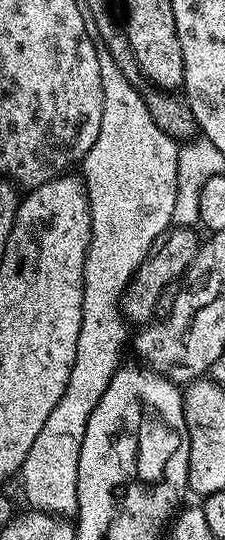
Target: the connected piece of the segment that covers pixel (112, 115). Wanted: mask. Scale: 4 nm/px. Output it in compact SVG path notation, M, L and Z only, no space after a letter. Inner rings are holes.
M106 49L97 50L98 65L102 73L102 129L98 129L98 141L86 153L82 161L84 175L82 182L84 194L88 197L90 209L90 229L92 236L88 242L88 252L84 262L84 296L82 297L82 329L78 333L78 345L74 357L74 369L70 373L70 381L66 385L66 393L62 393L62 401L54 405L54 413L46 417L46 425L34 437L34 445L30 445L30 453L26 453L26 461L20 466L18 480L24 486L24 499L33 511L45 511L51 515L75 516L78 509L78 461L82 453L82 437L86 437L86 421L90 421L90 413L94 413L94 405L102 401L102 393L106 393L106 385L114 377L114 373L122 365L120 354L124 351L124 342L128 339L129 324L120 309L120 298L124 290L136 278L136 270L142 261L148 258L156 246L156 239L173 226L172 214L174 201L178 193L178 153L177 140L172 139L150 117L147 98L136 88L133 80L127 79L118 69L114 57Z

